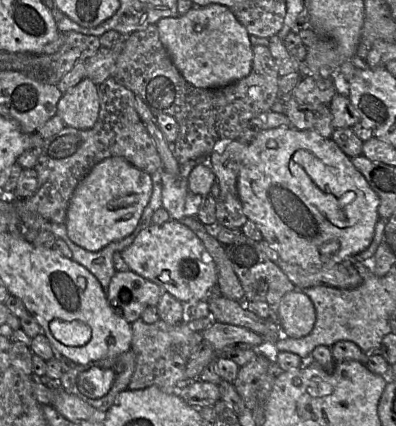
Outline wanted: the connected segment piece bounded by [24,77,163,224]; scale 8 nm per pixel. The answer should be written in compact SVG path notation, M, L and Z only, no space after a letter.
M112 77L107 78L97 86L100 109L95 125L85 130L65 126L57 134L45 139L34 168L37 173L37 189L30 198L24 200L25 205L27 209L37 212L43 218L53 223L65 224L67 209L77 186L95 165L107 158L122 157L136 168L150 175L159 169L163 169L162 160L153 139L135 108L135 95L133 92L117 83Z

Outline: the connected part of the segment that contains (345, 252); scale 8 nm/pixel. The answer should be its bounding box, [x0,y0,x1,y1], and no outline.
[238,127,379,269]

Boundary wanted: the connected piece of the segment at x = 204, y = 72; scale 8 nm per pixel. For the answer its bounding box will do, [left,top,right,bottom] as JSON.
[156,6,253,88]

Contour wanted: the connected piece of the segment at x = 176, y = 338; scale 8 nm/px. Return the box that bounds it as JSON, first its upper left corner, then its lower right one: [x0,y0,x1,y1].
[128,319,202,392]

